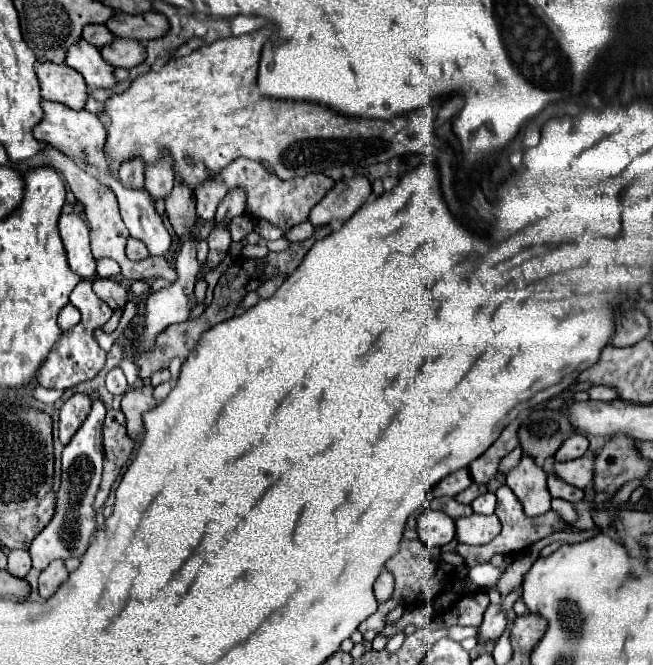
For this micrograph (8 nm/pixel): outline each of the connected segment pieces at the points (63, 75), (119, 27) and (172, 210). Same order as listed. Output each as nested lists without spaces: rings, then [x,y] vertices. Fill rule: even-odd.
[[[40,63],[36,67],[42,99],[64,103],[72,109],[84,109],[88,87],[84,77],[68,65]]]
[[[148,11],[148,13],[142,13],[142,15],[116,13],[112,19],[106,21],[106,27],[116,37],[130,37],[130,39],[136,39],[136,41],[160,39],[170,29],[168,19],[158,11]]]
[[[174,181],[172,193],[166,197],[166,213],[178,237],[188,237],[192,227],[196,225],[196,207],[192,195],[194,191],[190,191],[188,185]]]

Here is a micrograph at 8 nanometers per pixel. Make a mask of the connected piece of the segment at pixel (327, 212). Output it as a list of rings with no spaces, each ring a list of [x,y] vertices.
[[[364,175],[342,179],[324,195],[320,203],[314,205],[308,221],[314,227],[328,225],[334,219],[346,221],[360,209],[360,205],[370,197],[370,193],[372,193],[370,181]]]

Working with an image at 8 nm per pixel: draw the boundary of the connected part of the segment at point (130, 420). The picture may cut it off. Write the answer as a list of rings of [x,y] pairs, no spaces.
[[[152,385],[138,387],[134,391],[128,391],[122,397],[122,413],[126,417],[126,433],[128,437],[136,439],[142,433],[142,415],[156,407],[156,401],[152,397]]]

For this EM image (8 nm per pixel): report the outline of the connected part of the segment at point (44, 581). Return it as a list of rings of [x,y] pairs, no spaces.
[[[52,561],[38,577],[38,591],[42,599],[48,599],[56,593],[56,589],[68,579],[68,571],[64,567],[64,561]]]

